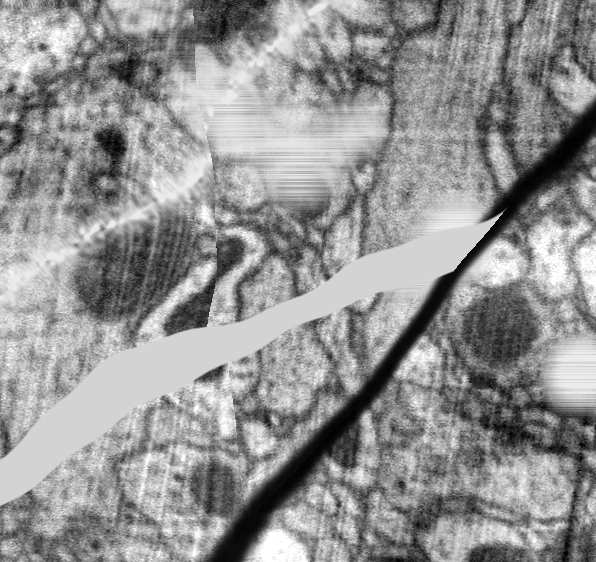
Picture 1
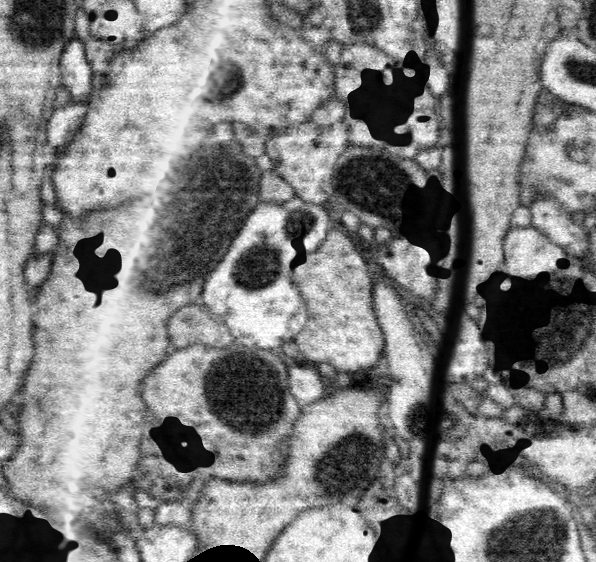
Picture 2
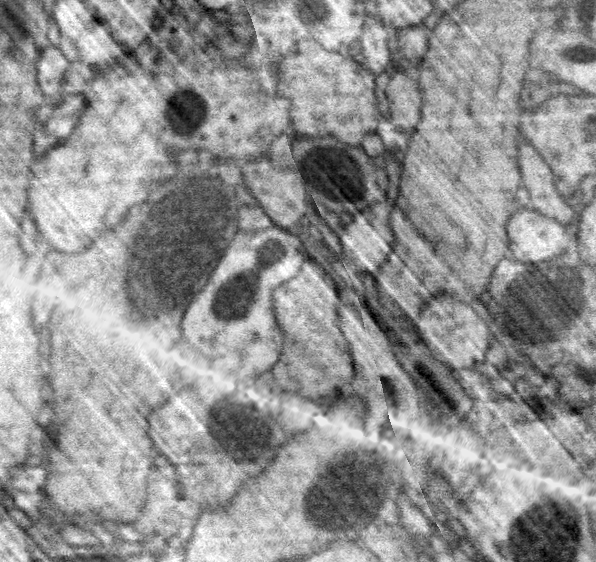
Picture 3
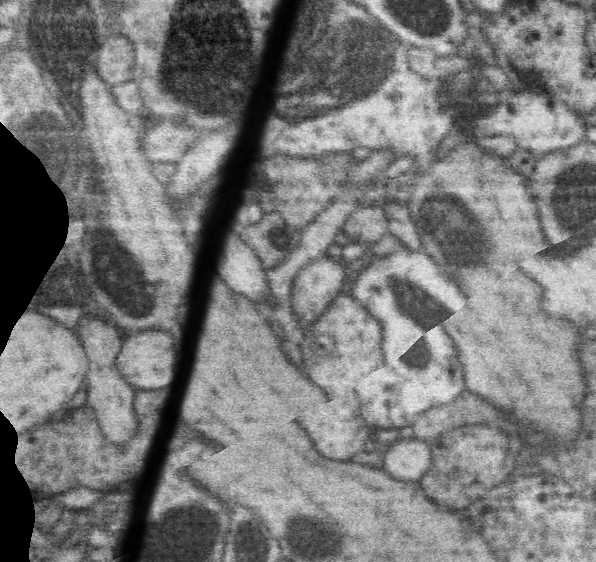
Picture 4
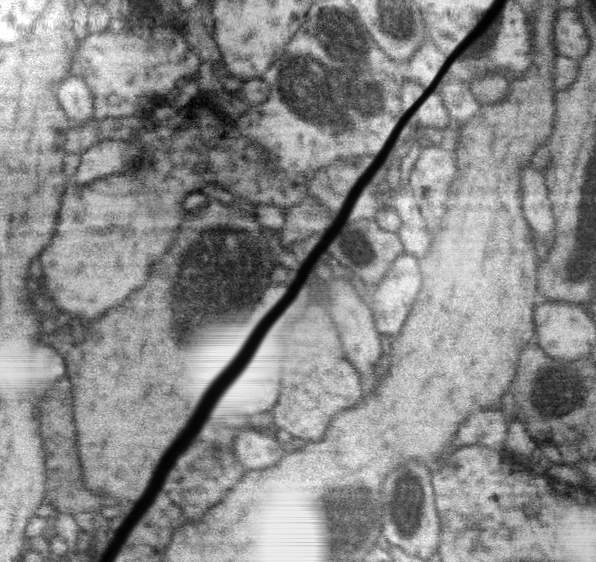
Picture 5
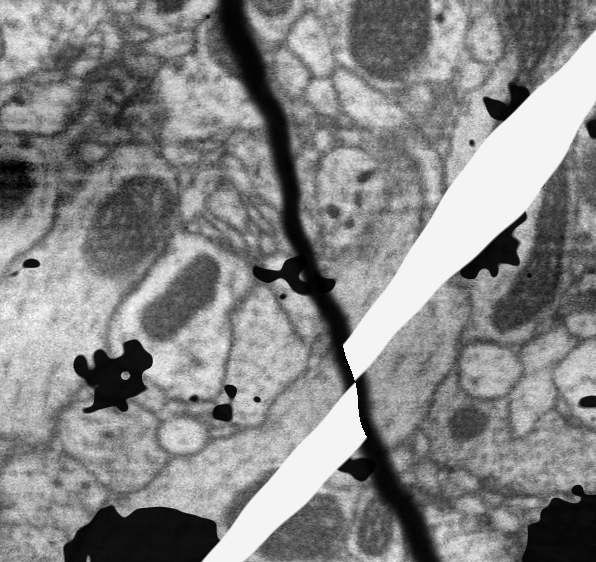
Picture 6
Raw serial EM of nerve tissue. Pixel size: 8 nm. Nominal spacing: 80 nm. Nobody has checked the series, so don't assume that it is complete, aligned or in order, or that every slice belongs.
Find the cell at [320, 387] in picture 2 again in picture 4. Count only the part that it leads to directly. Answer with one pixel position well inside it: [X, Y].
[407, 460]

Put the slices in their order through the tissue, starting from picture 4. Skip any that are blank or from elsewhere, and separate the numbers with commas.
4, 6, 5, 1, 3, 2

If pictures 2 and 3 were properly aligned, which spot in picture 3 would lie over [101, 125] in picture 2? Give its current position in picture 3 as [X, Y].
[81, 141]

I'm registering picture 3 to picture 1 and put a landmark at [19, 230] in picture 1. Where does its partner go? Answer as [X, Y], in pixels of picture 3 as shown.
[94, 206]

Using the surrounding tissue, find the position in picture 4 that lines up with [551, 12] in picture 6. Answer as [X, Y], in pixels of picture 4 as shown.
[45, 31]

